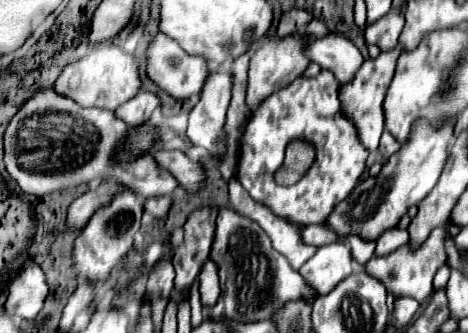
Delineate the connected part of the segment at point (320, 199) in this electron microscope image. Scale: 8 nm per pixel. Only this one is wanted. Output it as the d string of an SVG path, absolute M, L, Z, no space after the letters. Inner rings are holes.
M322 70L316 78L296 78L290 86L270 94L246 124L238 180L256 202L292 224L324 224L330 210L352 192L366 168L368 150L362 146L354 122L342 110L338 88L340 82L328 70ZM296 138L316 146L316 160L298 184L280 188L274 182L274 172L284 162L288 142Z

